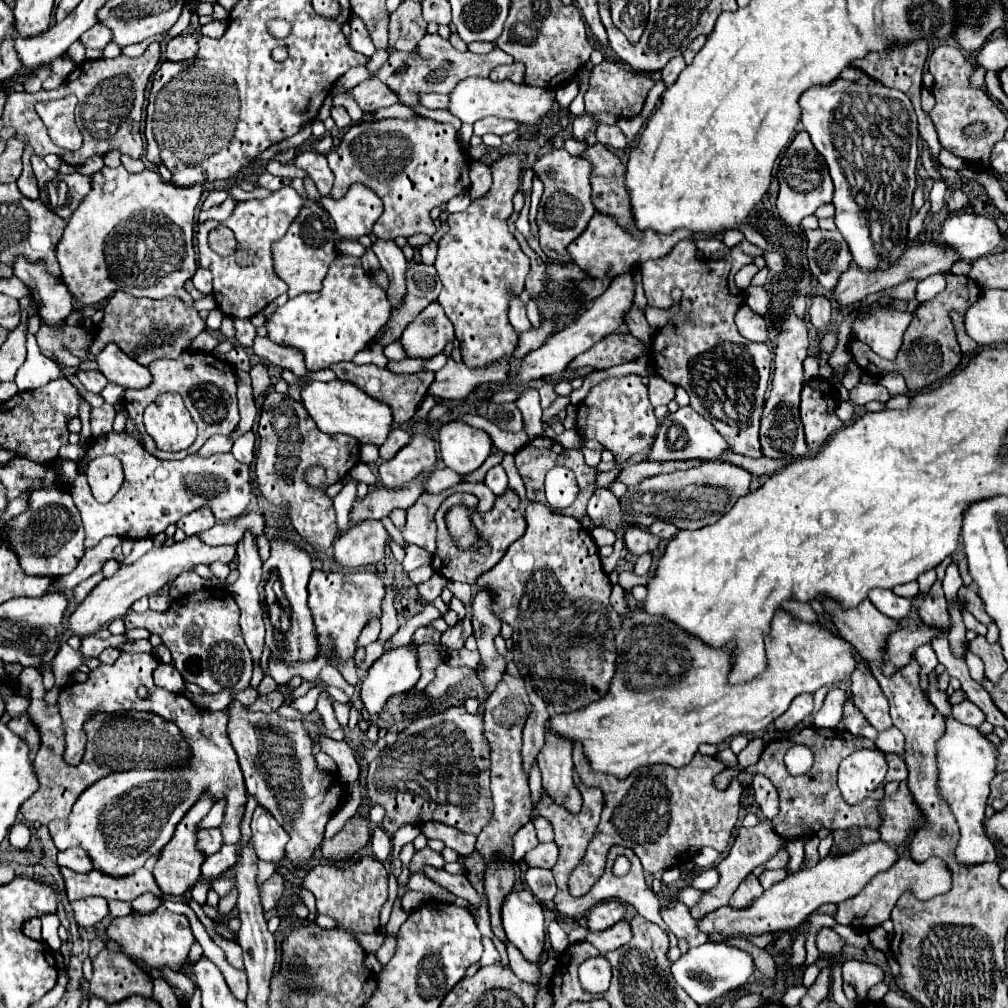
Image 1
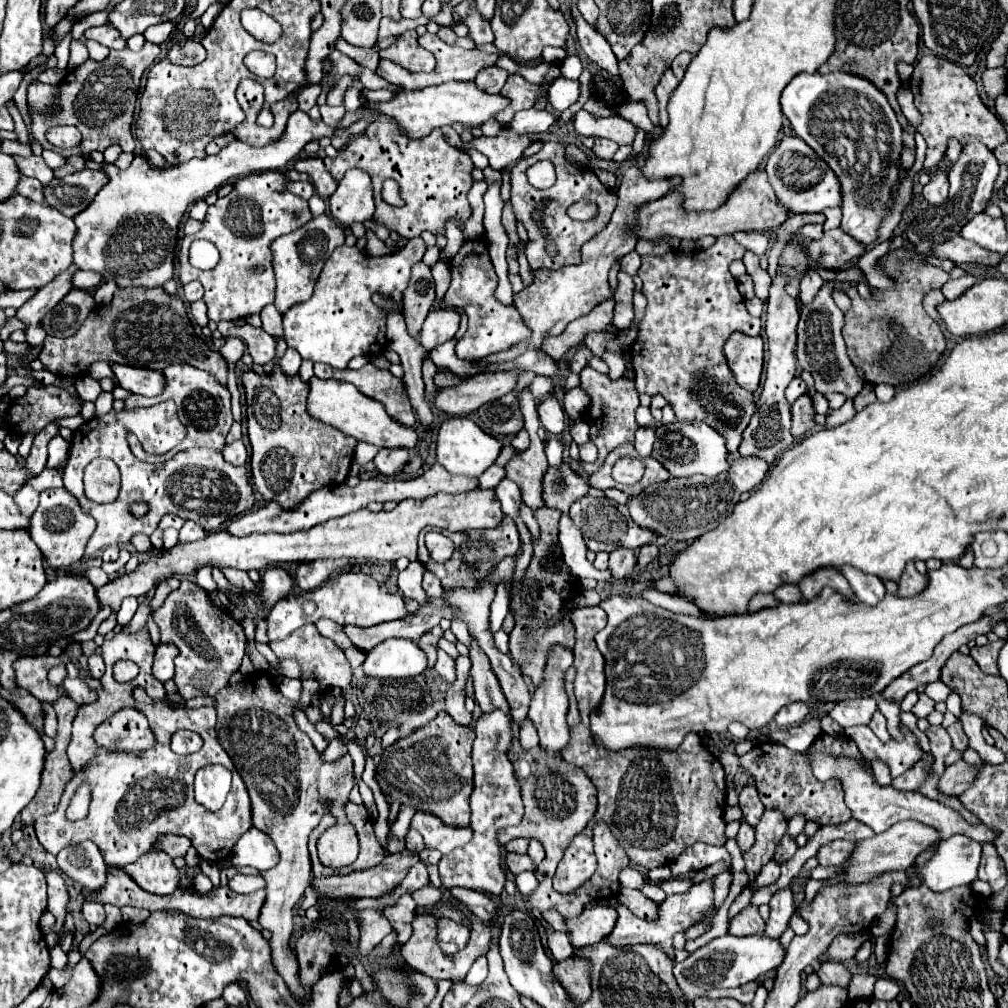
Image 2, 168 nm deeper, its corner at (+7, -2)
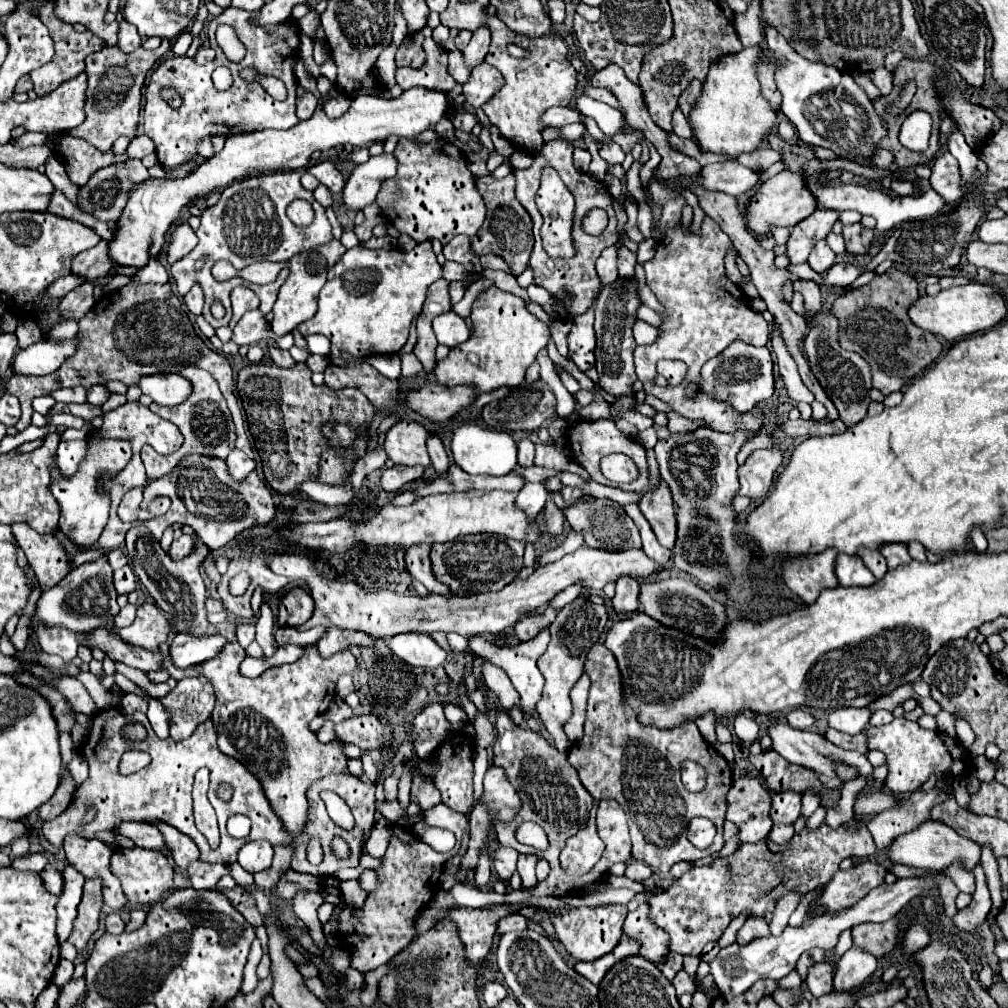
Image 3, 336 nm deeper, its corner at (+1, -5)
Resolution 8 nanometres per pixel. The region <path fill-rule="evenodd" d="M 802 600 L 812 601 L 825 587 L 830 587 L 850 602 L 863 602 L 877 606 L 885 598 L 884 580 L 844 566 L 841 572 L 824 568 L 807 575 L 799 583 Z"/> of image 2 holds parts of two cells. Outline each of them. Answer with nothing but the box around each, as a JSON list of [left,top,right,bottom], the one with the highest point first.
[[841,566,885,606],[798,568,856,602]]

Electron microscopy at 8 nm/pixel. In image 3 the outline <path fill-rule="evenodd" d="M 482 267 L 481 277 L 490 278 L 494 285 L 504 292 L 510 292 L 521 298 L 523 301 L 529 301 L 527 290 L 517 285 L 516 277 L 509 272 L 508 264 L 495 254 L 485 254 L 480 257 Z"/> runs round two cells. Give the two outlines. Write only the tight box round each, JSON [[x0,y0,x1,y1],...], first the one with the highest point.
[[480,254,509,272],[481,269,530,301]]

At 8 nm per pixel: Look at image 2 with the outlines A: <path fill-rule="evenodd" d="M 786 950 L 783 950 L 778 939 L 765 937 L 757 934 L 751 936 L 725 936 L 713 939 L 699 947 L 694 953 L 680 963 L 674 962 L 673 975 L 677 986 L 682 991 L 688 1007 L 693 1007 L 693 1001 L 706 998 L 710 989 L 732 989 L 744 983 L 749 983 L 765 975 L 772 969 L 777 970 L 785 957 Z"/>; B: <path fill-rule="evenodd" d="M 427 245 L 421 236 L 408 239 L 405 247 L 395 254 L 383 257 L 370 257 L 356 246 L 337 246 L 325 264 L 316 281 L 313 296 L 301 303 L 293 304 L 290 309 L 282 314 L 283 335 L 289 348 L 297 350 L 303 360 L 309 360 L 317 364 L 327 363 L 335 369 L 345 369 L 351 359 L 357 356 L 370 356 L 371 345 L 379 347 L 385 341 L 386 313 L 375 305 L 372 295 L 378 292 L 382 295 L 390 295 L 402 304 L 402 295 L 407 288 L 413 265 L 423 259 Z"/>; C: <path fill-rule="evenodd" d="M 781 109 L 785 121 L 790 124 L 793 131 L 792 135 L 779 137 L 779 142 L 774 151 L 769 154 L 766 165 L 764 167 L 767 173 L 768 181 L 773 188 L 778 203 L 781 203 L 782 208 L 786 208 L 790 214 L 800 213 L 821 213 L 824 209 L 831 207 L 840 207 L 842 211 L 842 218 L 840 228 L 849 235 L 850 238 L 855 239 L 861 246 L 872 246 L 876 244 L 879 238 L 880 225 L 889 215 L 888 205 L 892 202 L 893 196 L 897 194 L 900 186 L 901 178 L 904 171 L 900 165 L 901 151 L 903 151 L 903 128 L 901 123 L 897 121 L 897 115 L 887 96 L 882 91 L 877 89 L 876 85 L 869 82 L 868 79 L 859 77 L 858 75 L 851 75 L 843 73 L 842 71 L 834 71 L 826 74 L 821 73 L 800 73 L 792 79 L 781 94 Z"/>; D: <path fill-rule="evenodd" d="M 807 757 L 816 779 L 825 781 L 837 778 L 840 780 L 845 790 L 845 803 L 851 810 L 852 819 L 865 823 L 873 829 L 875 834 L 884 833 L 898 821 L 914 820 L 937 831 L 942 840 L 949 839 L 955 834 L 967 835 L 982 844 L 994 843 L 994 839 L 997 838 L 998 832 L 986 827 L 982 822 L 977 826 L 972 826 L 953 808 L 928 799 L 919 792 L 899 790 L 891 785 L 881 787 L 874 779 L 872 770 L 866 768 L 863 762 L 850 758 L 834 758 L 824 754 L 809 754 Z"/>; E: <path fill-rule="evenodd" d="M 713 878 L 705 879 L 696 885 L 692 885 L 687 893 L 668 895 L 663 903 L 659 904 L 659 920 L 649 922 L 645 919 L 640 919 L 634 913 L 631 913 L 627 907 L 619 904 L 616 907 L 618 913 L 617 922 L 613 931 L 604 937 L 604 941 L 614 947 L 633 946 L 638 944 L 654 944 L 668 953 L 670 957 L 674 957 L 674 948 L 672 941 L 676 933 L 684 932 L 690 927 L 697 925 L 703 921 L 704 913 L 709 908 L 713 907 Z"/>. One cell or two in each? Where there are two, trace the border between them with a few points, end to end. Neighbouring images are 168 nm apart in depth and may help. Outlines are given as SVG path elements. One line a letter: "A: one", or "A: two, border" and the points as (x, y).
A: one
B: one
C: two, border (793, 134), (798, 136), (828, 166), (837, 179), (841, 198), (840, 206)
D: one
E: one

